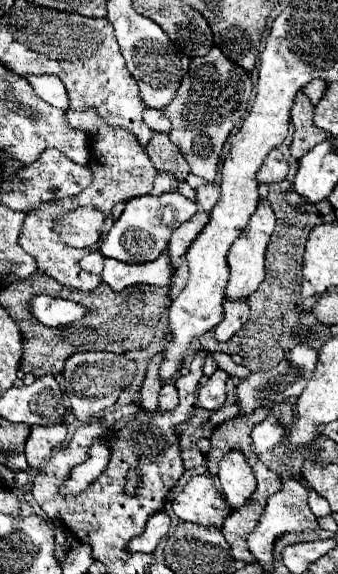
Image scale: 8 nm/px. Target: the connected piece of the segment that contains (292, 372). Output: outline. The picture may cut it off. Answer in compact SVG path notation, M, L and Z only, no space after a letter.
M295 346L293 348L293 356L285 358L283 362L279 362L271 370L249 374L245 380L241 380L237 384L235 404L239 406L239 414L241 416L249 416L257 408L271 408L275 402L285 402L289 396L301 396L301 392L305 390L309 378L313 376L315 364L317 364L317 352L313 348Z

